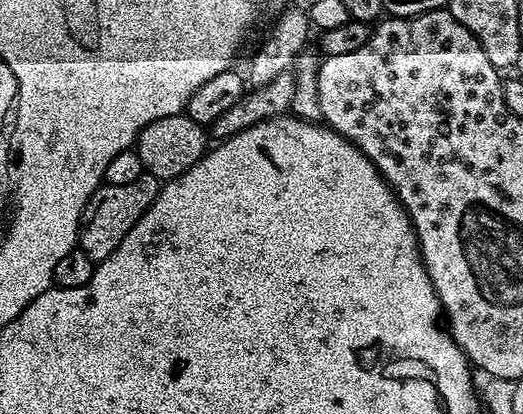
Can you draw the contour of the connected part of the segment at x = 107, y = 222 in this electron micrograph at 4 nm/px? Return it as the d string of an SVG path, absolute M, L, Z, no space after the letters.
M146 172L133 184L99 185L89 204L85 204L85 212L79 221L78 249L85 251L94 263L104 262L115 251L117 244L125 240L125 232L129 232L129 228L133 228L133 224L137 224L137 220L141 220L143 213L153 204L160 185L160 179Z

